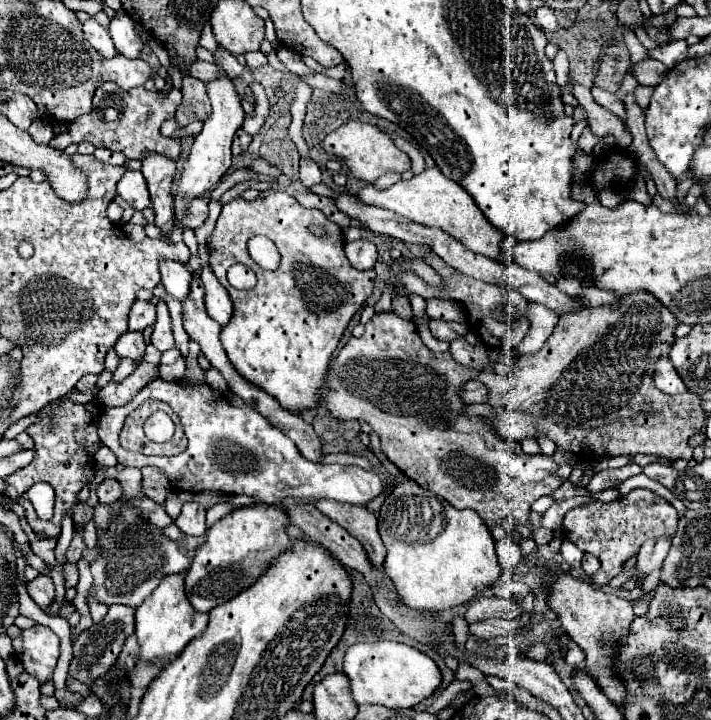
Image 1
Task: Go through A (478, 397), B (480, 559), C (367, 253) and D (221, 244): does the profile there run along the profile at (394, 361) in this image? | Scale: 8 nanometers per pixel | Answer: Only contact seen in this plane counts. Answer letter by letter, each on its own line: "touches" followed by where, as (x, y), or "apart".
A: touches (459, 390)
B: touches (445, 499)
C: apart
D: touches (323, 382)

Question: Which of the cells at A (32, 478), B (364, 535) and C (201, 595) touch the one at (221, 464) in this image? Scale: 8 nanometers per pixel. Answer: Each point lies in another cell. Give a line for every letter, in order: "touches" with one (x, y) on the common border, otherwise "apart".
A: touches (98, 428)
B: touches (338, 501)
C: touches (262, 502)

